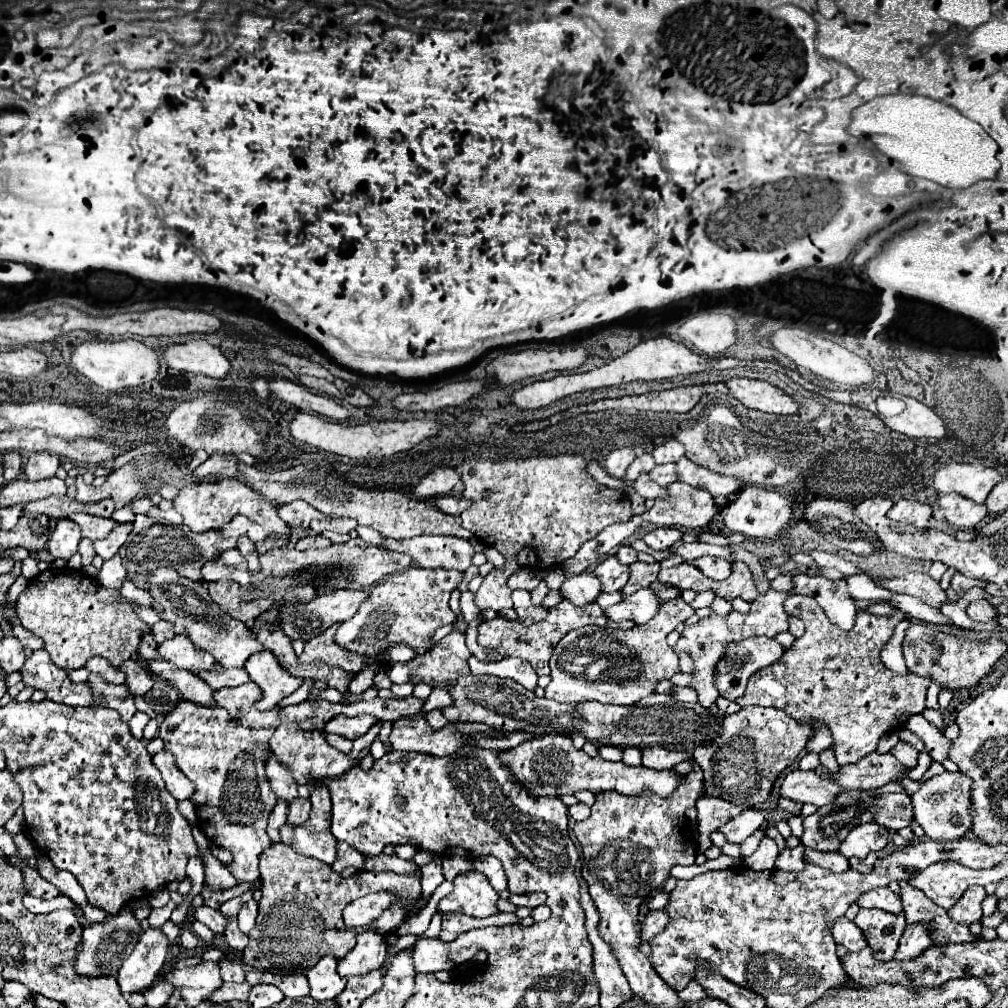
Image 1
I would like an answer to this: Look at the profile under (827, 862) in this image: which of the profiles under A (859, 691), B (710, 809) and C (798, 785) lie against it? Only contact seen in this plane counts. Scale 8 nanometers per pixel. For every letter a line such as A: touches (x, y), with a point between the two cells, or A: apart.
A: apart
B: apart
C: apart

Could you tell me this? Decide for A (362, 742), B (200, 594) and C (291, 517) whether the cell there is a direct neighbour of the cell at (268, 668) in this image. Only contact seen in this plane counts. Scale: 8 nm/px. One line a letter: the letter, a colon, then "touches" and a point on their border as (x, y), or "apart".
A: apart
B: touches (252, 656)
C: apart

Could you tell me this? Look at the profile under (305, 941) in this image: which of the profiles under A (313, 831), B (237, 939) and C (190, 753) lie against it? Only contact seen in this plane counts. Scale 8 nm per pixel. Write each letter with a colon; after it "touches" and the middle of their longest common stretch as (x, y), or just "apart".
A: touches (305, 854)
B: touches (247, 944)
C: touches (258, 861)

